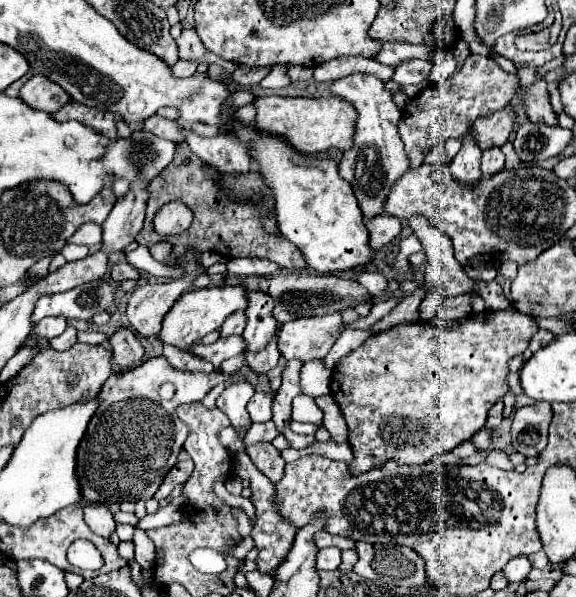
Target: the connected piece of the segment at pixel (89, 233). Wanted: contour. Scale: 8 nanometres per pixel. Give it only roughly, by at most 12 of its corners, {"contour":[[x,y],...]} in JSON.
{"contour":[[82,224],[66,244],[102,242],[102,226]]}

